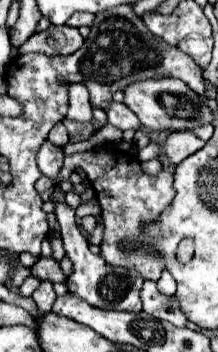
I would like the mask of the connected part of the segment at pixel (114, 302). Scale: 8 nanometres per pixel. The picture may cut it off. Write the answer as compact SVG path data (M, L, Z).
M59 182L53 186L51 200L55 202L55 216L61 226L61 240L65 246L67 256L73 262L73 274L67 280L67 288L71 294L87 300L91 306L103 308L103 310L129 310L129 312L139 312L141 310L141 286L145 278L137 270L129 268L115 268L107 264L99 254L93 254L89 250L87 238L81 234L75 222L75 210L65 202L65 192L59 188Z

